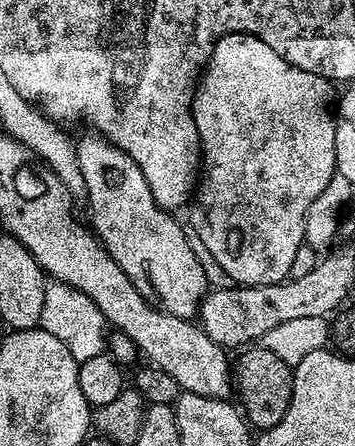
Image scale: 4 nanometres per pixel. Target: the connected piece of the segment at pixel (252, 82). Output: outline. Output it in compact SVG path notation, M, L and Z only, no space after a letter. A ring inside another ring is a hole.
M232 33L224 36L210 54L202 69L202 74L194 89L194 101L190 104L190 112L196 125L198 140L202 146L202 162L200 164L200 178L196 184L196 190L192 196L192 206L189 208L188 222L194 226L200 241L204 241L204 249L216 257L216 265L223 276L226 275L231 284L244 287L259 287L260 285L272 285L273 283L285 283L290 278L292 261L296 261L296 253L304 246L306 230L304 229L304 217L308 213L308 205L316 201L316 197L332 181L336 173L336 129L332 114L332 95L330 99L331 80L320 77L316 73L308 73L304 69L296 69L280 53L275 53L260 37Z

